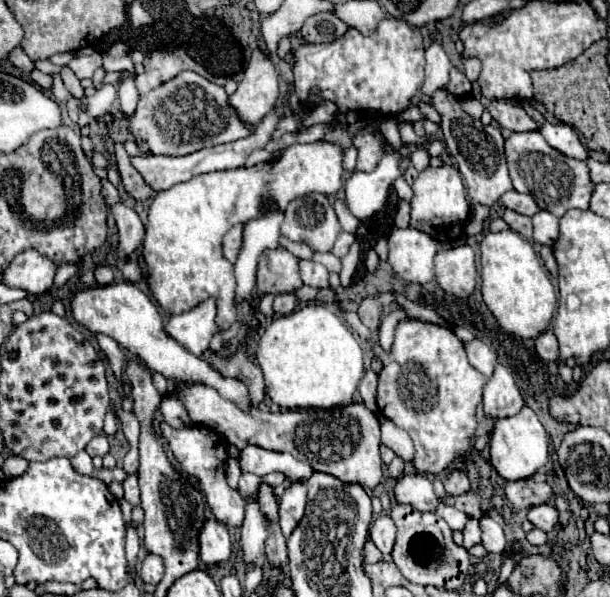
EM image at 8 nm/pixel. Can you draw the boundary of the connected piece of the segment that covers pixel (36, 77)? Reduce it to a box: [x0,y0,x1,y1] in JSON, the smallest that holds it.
[31,70,53,90]

